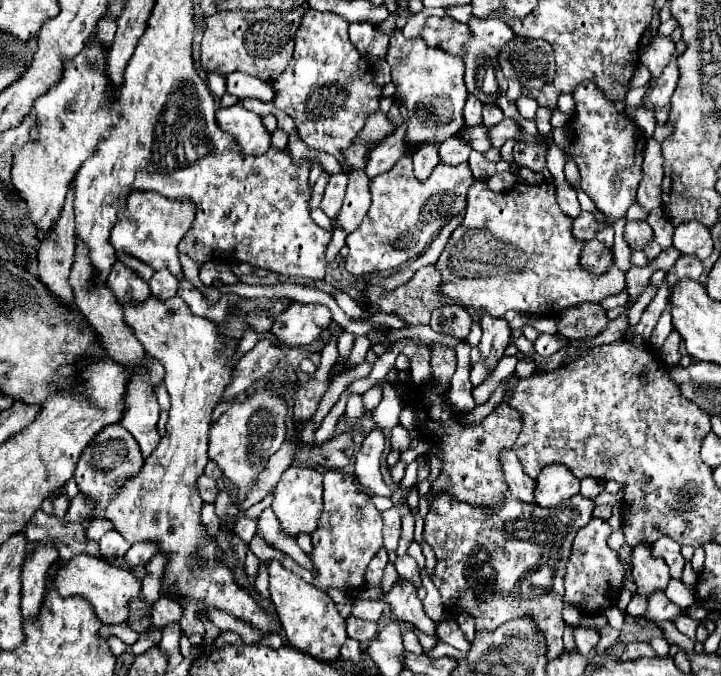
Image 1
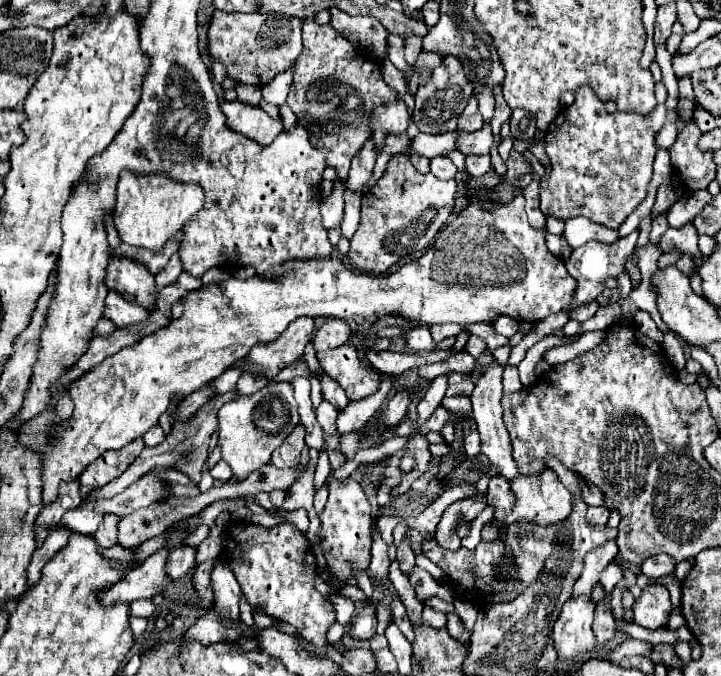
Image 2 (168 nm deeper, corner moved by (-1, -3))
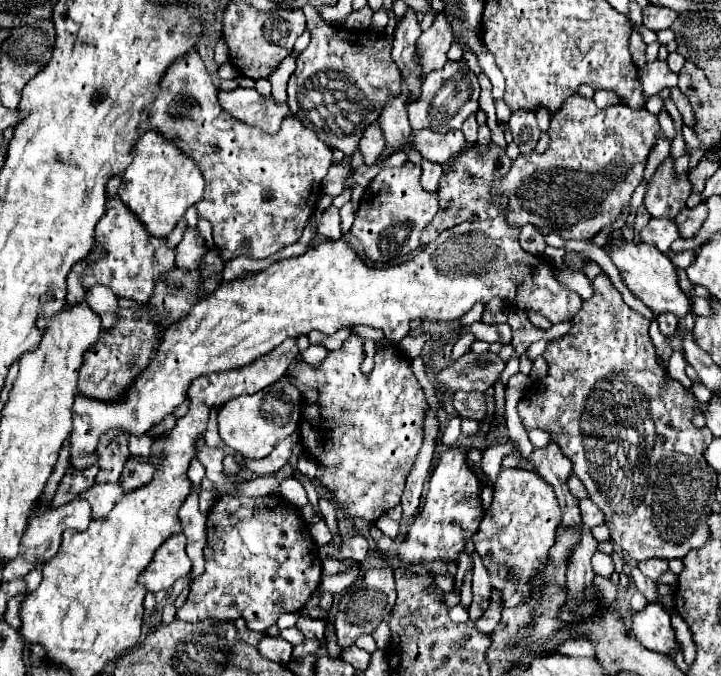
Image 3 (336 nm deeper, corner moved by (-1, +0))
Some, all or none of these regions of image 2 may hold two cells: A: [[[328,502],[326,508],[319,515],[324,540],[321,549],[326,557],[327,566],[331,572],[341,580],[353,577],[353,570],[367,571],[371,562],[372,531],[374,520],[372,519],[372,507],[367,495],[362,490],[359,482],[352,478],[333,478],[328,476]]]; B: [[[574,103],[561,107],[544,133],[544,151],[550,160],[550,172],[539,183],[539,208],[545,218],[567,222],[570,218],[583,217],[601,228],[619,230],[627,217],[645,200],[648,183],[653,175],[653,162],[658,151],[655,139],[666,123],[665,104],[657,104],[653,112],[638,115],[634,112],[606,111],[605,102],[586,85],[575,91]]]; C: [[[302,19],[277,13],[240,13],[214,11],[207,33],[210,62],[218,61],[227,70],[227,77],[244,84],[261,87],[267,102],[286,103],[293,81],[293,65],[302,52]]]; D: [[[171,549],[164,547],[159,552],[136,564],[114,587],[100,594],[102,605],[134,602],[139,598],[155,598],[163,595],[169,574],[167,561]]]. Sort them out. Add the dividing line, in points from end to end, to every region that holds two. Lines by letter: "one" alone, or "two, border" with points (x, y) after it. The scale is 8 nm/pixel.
A: one
B: one
C: two, border (292, 67), (286, 67), (261, 87)
D: one

